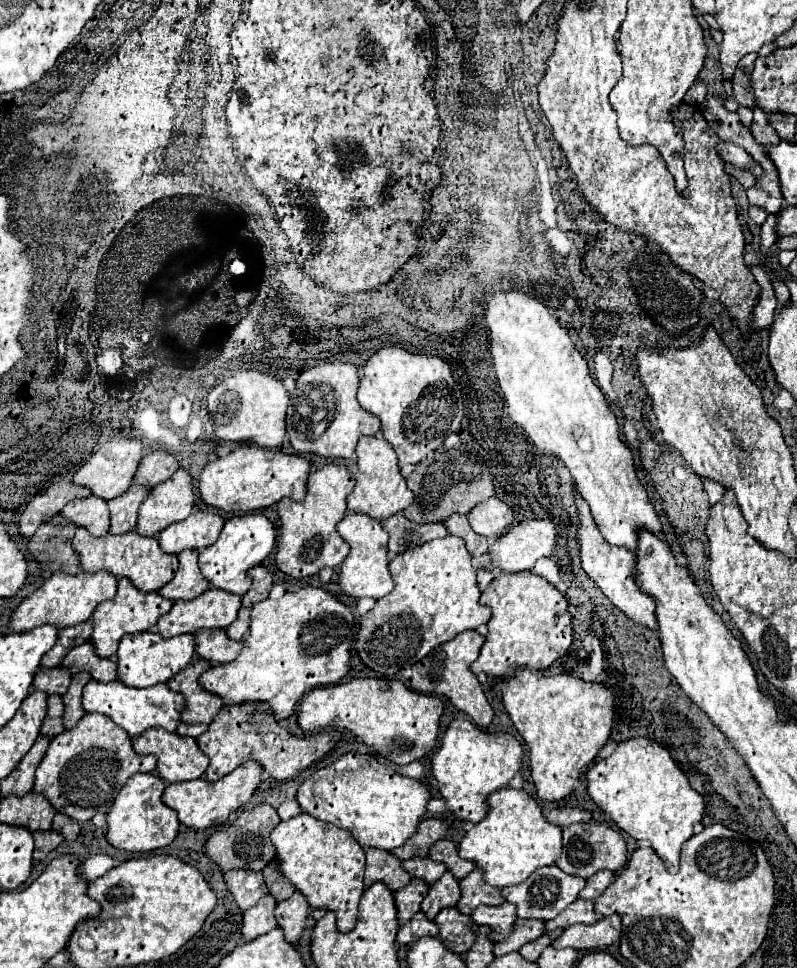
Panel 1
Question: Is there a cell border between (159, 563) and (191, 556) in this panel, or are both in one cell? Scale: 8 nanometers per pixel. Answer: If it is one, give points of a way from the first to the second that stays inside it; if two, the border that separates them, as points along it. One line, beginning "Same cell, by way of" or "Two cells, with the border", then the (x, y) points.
Two cells, with the border (158, 593), (162, 586), (165, 586), (174, 578), (175, 573), (178, 571), (179, 562), (177, 555)

